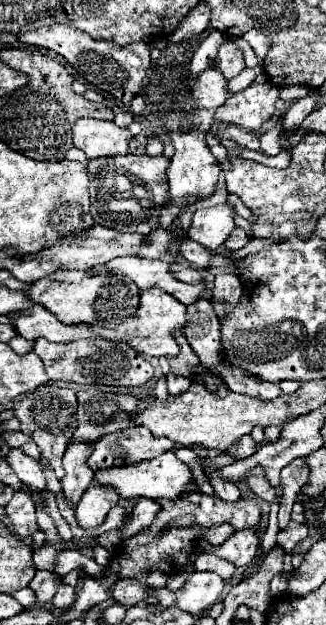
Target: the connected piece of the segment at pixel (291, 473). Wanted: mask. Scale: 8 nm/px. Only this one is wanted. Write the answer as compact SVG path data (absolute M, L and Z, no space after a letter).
M297 457L289 465L285 465L283 471L281 471L281 491L283 491L283 495L281 495L281 507L279 507L279 527L285 527L287 521L291 519L293 503L297 501L299 491L309 477L309 467L307 467L305 459L307 457Z

